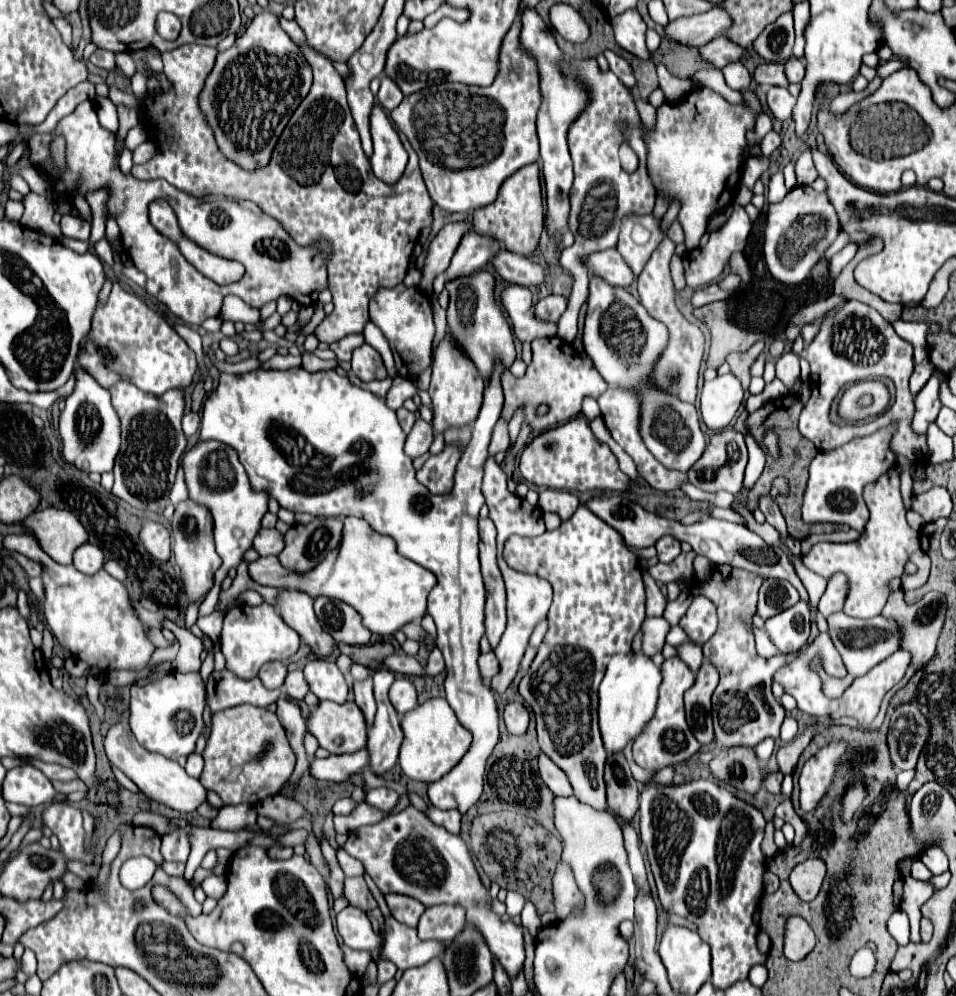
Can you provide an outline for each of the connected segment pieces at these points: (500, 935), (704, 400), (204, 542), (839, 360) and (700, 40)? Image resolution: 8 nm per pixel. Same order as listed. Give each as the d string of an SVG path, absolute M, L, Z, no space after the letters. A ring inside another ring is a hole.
M407 806L397 814L385 816L381 822L371 826L361 826L349 834L343 846L349 856L363 862L367 874L379 886L383 894L397 892L421 900L425 906L437 906L439 902L461 904L467 908L467 922L479 928L489 944L489 950L505 966L509 978L515 978L525 962L523 946L523 926L515 922L501 922L497 914L487 908L489 892L481 884L477 870L471 862L471 854L461 836L445 832L445 828L425 820L425 816Z
M733 374L717 376L701 388L701 418L707 428L727 428L743 400L743 388Z
M193 500L179 502L175 506L175 514L171 520L171 536L173 536L173 554L175 554L177 566L181 568L185 594L189 602L201 604L207 592L213 588L215 572L221 566L221 558L215 552L215 544L213 544L213 516L209 516L207 508L193 504Z
M851 300L841 310L825 318L821 324L819 334L813 338L811 344L807 344L801 352L801 358L805 358L811 364L811 398L801 410L799 416L799 432L809 438L819 450L833 450L843 444L847 444L853 438L869 436L881 428L887 428L895 424L895 432L889 440L889 448L893 452L905 454L913 464L927 456L927 442L925 436L913 436L911 430L911 416L913 416L913 394L909 392L909 376L913 372L913 346L899 338L893 330L893 326L871 306ZM867 378L891 378L897 388L897 404L893 404L885 414L879 418L865 422L861 426L835 426L829 420L829 404L835 398L835 394L847 386L855 384L859 380Z
M711 8L709 12L697 16L681 16L677 20L671 20L665 26L665 38L687 46L699 46L707 44L713 36L719 36L725 24L729 24L729 20L725 20L725 14L717 12L717 8Z

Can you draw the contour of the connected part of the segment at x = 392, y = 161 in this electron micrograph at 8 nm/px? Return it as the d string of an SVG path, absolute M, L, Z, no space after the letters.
M381 106L373 108L371 136L373 136L373 156L369 158L371 168L379 180L395 184L407 166L407 152L397 136L397 130L389 122Z

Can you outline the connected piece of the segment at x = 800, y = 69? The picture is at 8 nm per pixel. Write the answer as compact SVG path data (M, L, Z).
M789 58L785 62L785 76L789 80L789 84L795 84L795 82L801 82L803 76L805 76L805 66L801 60L797 58Z

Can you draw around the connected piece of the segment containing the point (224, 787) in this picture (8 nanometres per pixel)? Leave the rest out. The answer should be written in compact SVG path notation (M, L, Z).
M251 704L233 706L213 714L213 732L203 750L205 768L201 772L201 784L221 796L225 804L259 804L267 796L279 794L289 780L295 764L285 730L275 712L257 708Z

